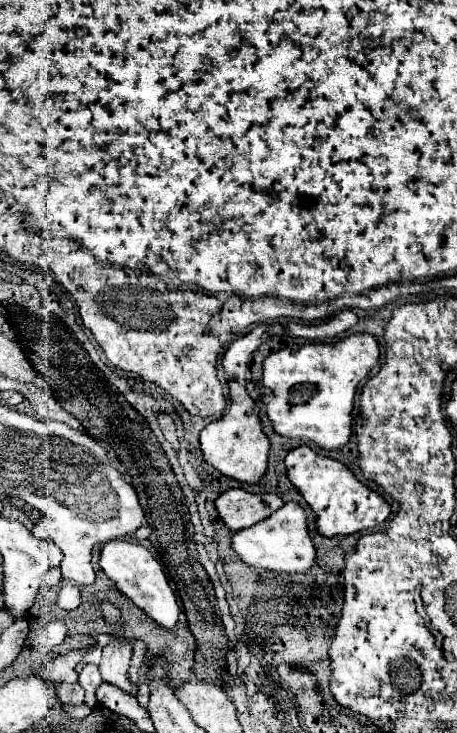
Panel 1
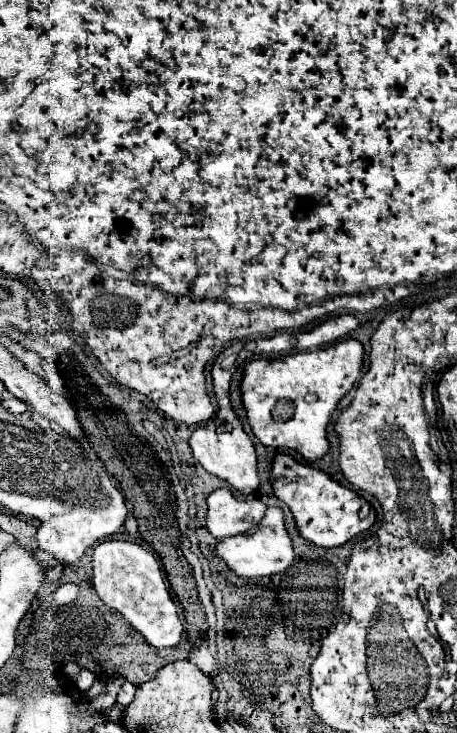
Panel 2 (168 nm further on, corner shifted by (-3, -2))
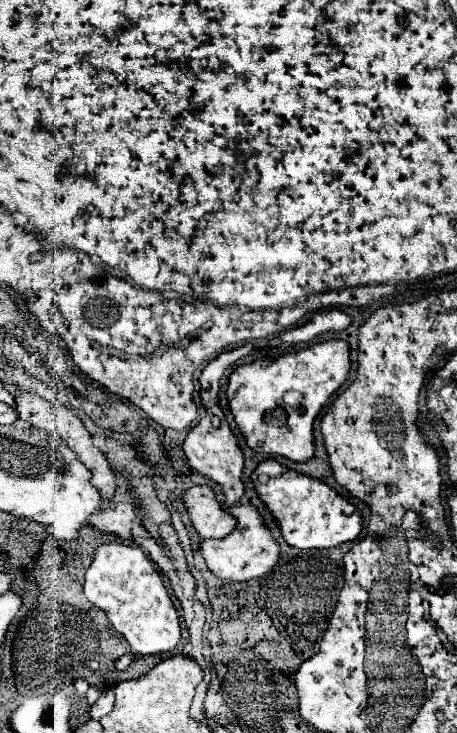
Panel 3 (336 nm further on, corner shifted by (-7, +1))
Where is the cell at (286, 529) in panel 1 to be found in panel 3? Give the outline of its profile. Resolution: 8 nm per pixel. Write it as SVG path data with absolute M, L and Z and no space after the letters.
M231 506L229 514L237 518L237 530L219 540L203 540L201 552L205 556L207 568L223 580L251 580L265 576L279 560L279 544L275 542L271 530L265 524L265 518L255 506Z

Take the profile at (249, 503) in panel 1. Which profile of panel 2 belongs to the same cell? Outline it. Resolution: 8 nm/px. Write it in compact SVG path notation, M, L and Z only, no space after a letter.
M217 489L207 495L205 527L215 539L233 537L257 525L265 509L267 507L259 499L243 501L233 497L229 489Z

